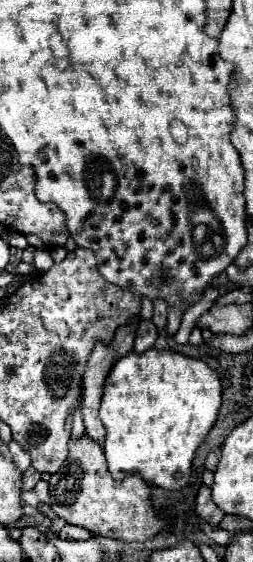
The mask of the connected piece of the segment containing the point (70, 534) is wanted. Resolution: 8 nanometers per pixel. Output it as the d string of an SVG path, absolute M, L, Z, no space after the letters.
M67 524L57 536L63 538L63 540L89 540L93 534L91 534L89 530L79 528L79 526L71 526L71 524Z

